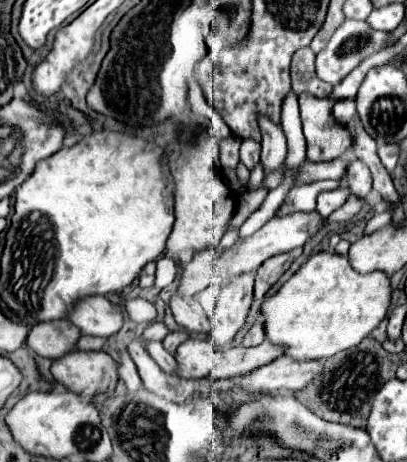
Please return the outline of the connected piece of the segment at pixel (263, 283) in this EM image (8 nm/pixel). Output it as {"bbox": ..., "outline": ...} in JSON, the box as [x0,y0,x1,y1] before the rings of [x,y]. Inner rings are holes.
{"bbox":[254,250,300,300],"outline":[[[292,250],[292,252],[278,254],[278,256],[272,256],[270,260],[266,260],[266,264],[262,264],[262,268],[258,268],[258,274],[256,274],[254,298],[262,300],[264,294],[278,282],[278,278],[288,270],[292,260],[296,260],[298,256],[300,256],[300,250]]]}

